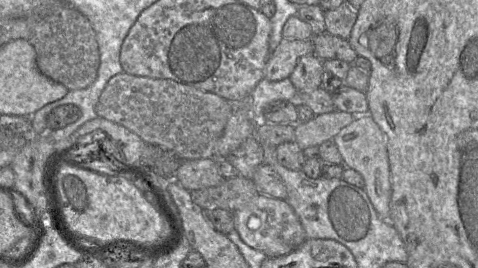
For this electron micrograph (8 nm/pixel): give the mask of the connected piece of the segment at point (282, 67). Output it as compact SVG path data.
M284 38L270 54L264 69L264 78L280 81L289 78L297 62L303 56L314 54L312 40L295 40Z

